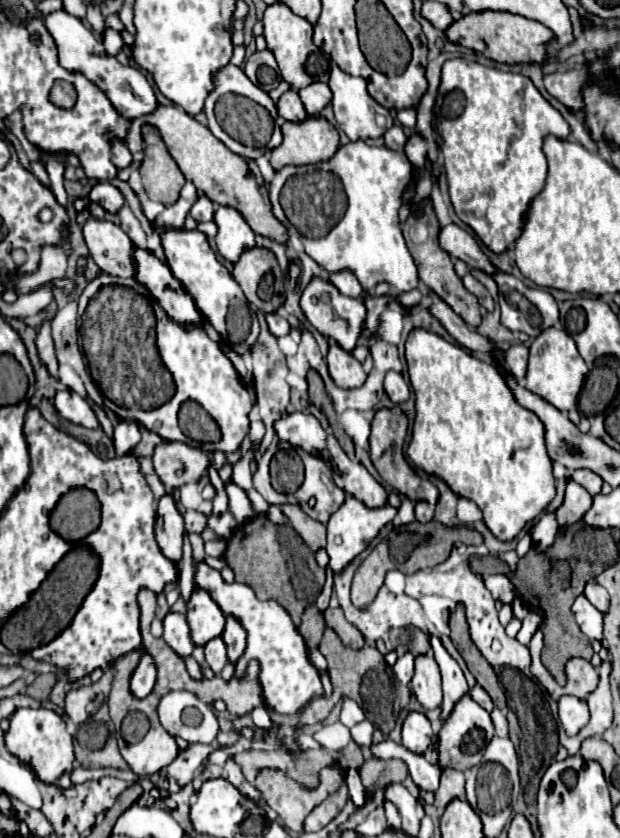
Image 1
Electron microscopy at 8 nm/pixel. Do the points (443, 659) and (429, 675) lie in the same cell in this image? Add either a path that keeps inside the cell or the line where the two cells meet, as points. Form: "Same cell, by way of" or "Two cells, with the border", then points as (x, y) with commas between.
Two cells, with the border (434, 657), (436, 658), (436, 663), (438, 664), (441, 673), (441, 682), (443, 687), (443, 703), (441, 704), (441, 707)

